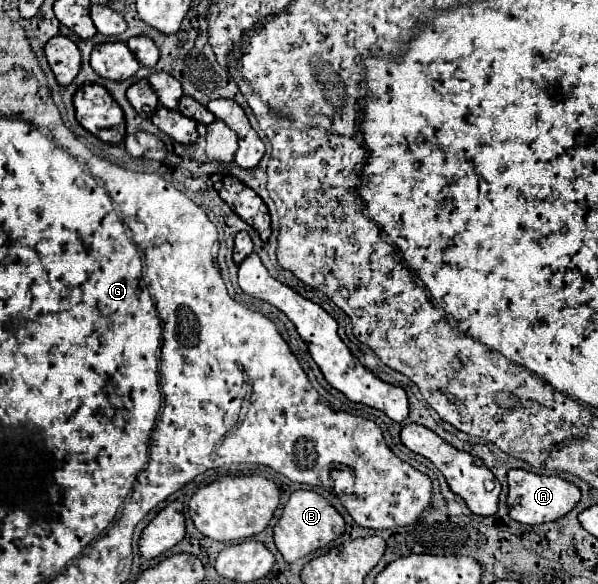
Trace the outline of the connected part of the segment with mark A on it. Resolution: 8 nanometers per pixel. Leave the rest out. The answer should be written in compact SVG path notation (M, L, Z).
M513 468L507 472L507 478L509 478L509 494L507 494L509 516L521 524L535 526L535 524L559 520L567 512L571 512L581 498L579 488L559 476L539 476L527 470Z

